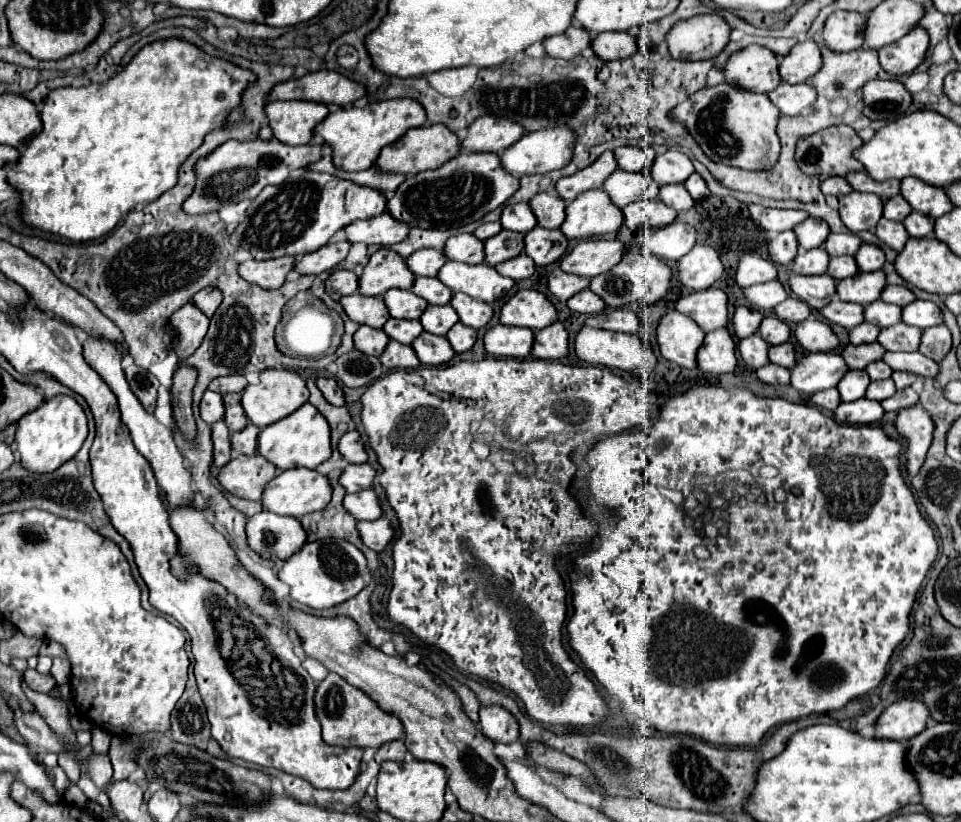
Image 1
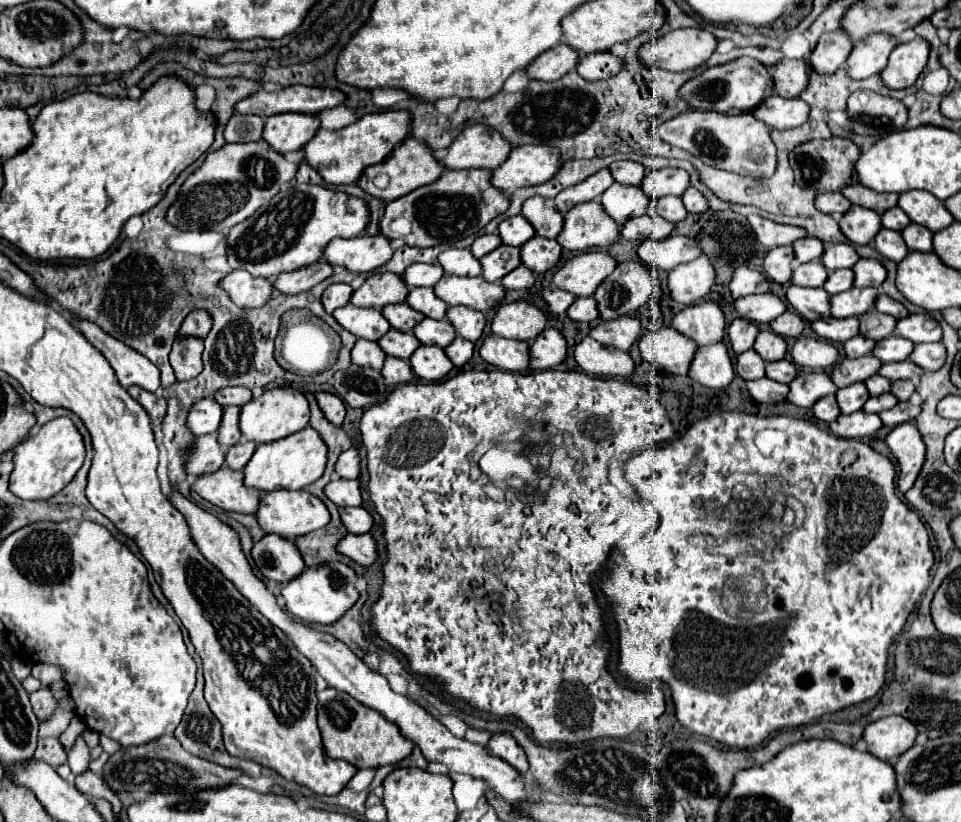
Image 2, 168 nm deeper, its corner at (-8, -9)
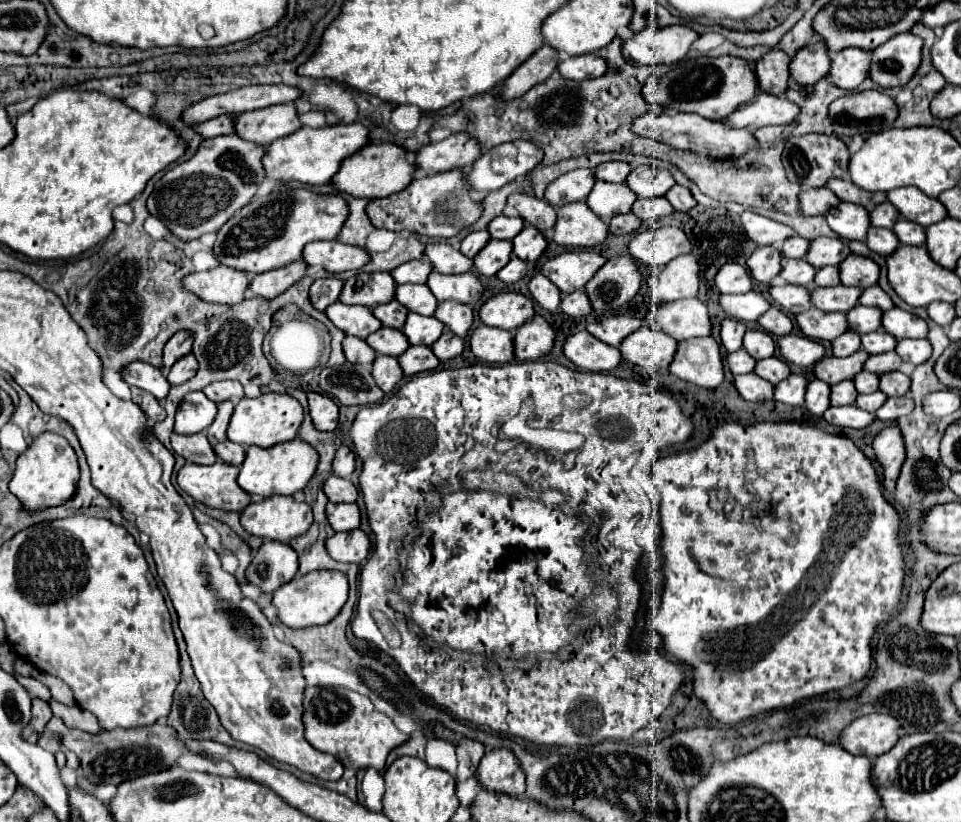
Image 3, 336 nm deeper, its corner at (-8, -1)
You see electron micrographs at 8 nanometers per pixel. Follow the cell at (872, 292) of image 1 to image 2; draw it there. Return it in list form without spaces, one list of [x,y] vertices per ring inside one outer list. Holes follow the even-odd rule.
[[[866,287],[866,289],[848,289],[844,293],[832,295],[832,317],[844,319],[844,317],[858,317],[866,313],[868,309],[874,307],[876,301],[876,289]]]

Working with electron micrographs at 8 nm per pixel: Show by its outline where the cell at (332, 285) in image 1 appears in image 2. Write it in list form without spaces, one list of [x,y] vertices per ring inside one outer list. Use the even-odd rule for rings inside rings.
[[[336,283],[336,285],[330,285],[330,287],[324,289],[320,301],[322,301],[322,305],[324,305],[324,311],[326,311],[326,313],[332,313],[334,309],[348,305],[350,295],[352,295],[352,287],[350,287],[350,285],[346,285],[346,283]]]

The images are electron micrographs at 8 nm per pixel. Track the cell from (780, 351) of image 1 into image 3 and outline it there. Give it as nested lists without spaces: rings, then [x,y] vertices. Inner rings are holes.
[[[770,357],[770,359],[762,359],[762,361],[758,361],[758,365],[756,365],[756,369],[754,369],[760,377],[764,377],[764,379],[768,379],[770,383],[780,383],[782,379],[786,379],[788,375],[790,375],[790,367],[788,367],[788,363],[784,363],[782,359],[778,359],[778,357]]]

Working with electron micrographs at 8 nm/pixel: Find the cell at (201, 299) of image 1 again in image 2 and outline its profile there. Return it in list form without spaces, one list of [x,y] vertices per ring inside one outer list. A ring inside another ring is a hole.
[[[196,309],[184,319],[184,323],[180,327],[180,333],[178,333],[178,339],[188,339],[188,337],[204,339],[208,335],[210,327],[212,327],[212,317],[206,311]]]

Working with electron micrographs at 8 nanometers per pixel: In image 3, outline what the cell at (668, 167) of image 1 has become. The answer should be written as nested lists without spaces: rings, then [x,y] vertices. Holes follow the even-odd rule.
[[[642,165],[632,169],[626,181],[640,199],[662,197],[676,185],[672,173],[668,169],[654,169],[652,165]]]

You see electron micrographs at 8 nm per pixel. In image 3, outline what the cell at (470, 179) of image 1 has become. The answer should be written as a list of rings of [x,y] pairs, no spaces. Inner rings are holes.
[[[452,169],[448,173],[436,173],[430,177],[414,179],[406,189],[384,199],[372,199],[368,203],[368,217],[374,227],[390,231],[412,231],[426,237],[452,237],[458,235],[464,227],[470,227],[480,219],[484,207],[482,201],[472,199],[472,189],[466,183],[462,169]]]

